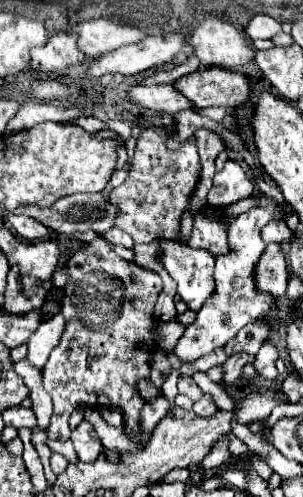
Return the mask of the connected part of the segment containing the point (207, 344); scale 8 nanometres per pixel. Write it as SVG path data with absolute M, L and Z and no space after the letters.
M260 196L260 202L256 206L252 206L246 214L240 214L230 224L230 232L228 232L230 254L216 258L216 272L214 272L216 294L200 308L200 312L196 314L196 320L190 326L186 326L182 338L178 340L178 346L174 348L174 352L176 352L176 356L180 356L180 360L196 362L204 354L214 352L218 346L226 346L226 342L230 338L234 338L242 326L258 320L260 316L270 312L270 308L276 304L276 300L270 294L254 292L252 274L254 274L254 266L256 266L260 254L266 248L262 244L260 230L270 220L284 220L284 218L286 218L286 212L280 202L276 202L274 198L268 198L268 196Z

